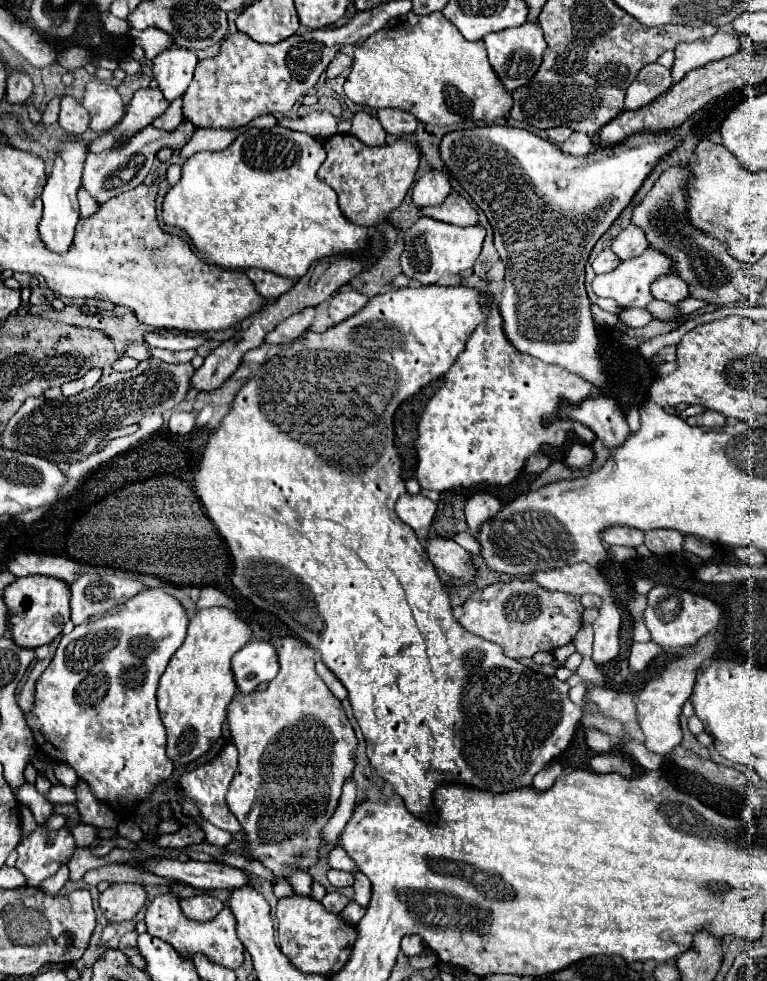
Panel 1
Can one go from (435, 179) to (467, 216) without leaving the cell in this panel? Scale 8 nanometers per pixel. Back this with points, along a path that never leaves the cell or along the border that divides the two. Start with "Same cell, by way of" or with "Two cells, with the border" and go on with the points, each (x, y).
Two cells, with the border (422, 208), (424, 206), (435, 206), (441, 204), (446, 199), (446, 196), (448, 196), (448, 194), (451, 194), (452, 192)

